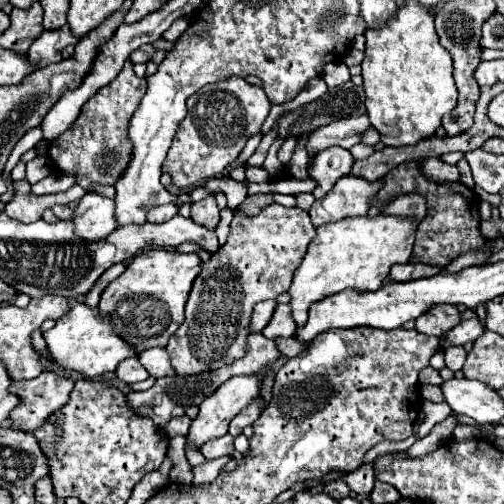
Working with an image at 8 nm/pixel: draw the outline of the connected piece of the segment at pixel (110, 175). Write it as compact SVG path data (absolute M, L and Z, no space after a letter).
M126 61L120 75L106 87L98 89L98 93L82 105L82 111L72 127L52 141L50 161L60 171L76 175L78 185L88 191L92 185L114 185L114 179L122 175L126 163L130 161L130 141L126 139L126 129L144 93L146 79L138 79L132 71L132 61Z

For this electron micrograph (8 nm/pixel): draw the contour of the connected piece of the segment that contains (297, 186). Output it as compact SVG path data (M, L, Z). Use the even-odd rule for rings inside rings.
M280 179L274 181L276 193L288 193L288 195L298 195L298 193L310 193L314 189L314 181L306 179L306 181L294 181L294 179Z

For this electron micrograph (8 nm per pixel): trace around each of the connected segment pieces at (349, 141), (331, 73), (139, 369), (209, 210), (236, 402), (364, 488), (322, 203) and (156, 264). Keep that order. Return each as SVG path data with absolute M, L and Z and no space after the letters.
M366 115L354 117L354 119L342 119L338 123L330 123L326 127L318 127L318 131L312 131L306 137L306 151L308 155L316 155L332 145L340 145L344 149L350 149L360 139L358 135L370 127L370 121Z
M336 61L336 63L330 63L330 65L326 65L326 71L322 73L322 79L326 81L326 85L328 85L328 87L342 85L342 83L350 81L350 71L348 71L346 63L342 63L342 61Z
M128 357L128 359L120 361L120 365L116 369L116 377L118 377L118 381L132 385L132 383L148 379L148 371L140 365L138 357Z
M212 195L204 197L202 201L198 203L192 203L192 219L196 223L202 223L206 227L216 227L218 221L220 221L220 209L216 205L216 199Z
M238 375L218 387L210 399L204 399L200 403L200 413L186 435L186 445L200 451L204 443L226 435L228 423L238 415L238 411L242 411L242 407L246 407L246 403L250 403L254 393L258 395L258 381L258 377Z
M364 463L360 469L342 475L342 481L354 491L354 493L370 493L374 487L374 463Z
M346 175L336 181L332 191L316 199L310 209L310 219L314 227L328 225L346 217L362 217L370 209L370 197L382 187L380 181L364 183L364 179Z
M168 249L142 251L128 263L126 271L104 289L98 309L110 315L114 333L136 353L148 347L166 347L168 339L184 321L184 305L198 273L200 259L196 253L176 253Z

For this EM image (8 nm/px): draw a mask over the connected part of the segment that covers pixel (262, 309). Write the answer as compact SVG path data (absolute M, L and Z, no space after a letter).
M260 301L254 305L254 313L252 313L252 321L250 321L250 333L260 333L268 325L268 321L274 313L274 307L276 307L276 301Z

